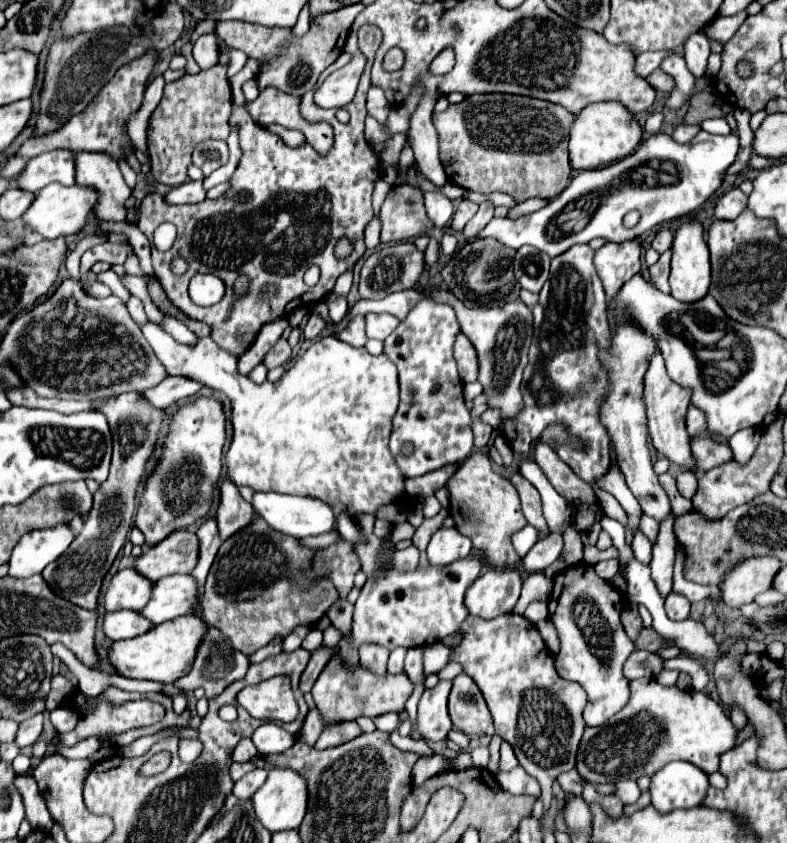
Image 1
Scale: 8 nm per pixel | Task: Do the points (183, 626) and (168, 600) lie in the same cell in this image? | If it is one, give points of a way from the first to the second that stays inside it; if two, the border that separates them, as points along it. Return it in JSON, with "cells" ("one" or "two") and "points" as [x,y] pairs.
{"cells":"two","points":[[153,626],[160,625],[160,623],[165,623],[166,621],[171,621],[172,619],[177,619],[182,615],[193,614]]}

